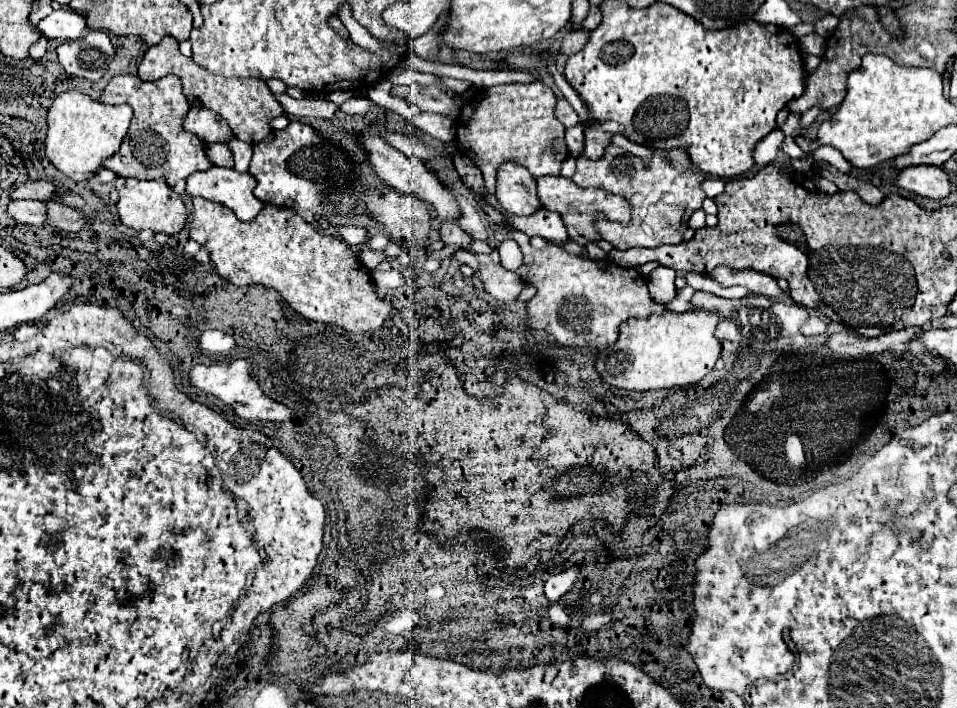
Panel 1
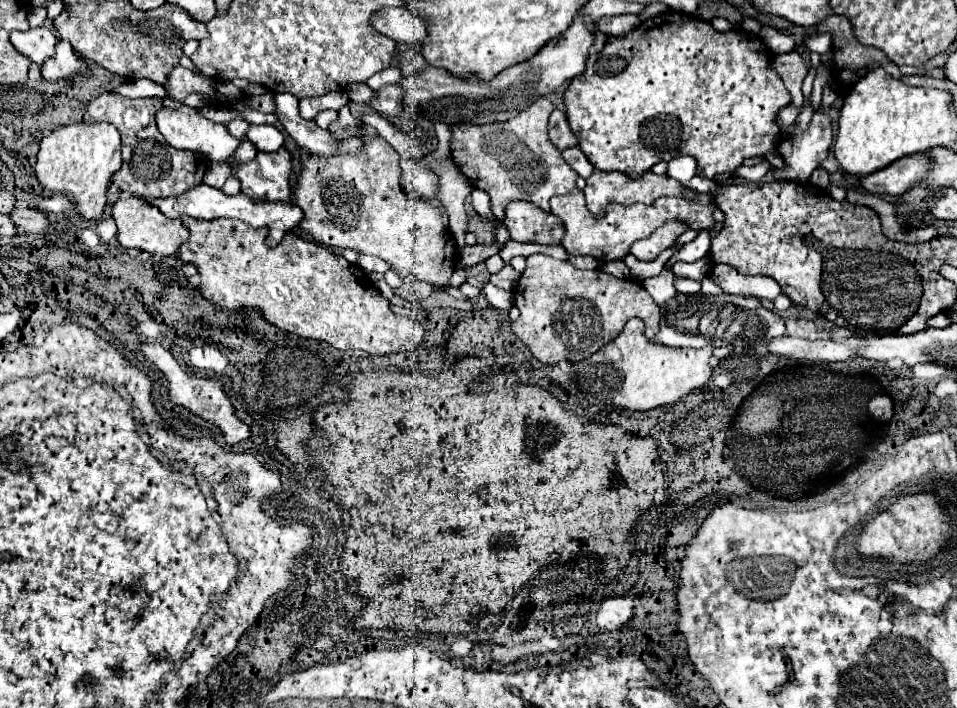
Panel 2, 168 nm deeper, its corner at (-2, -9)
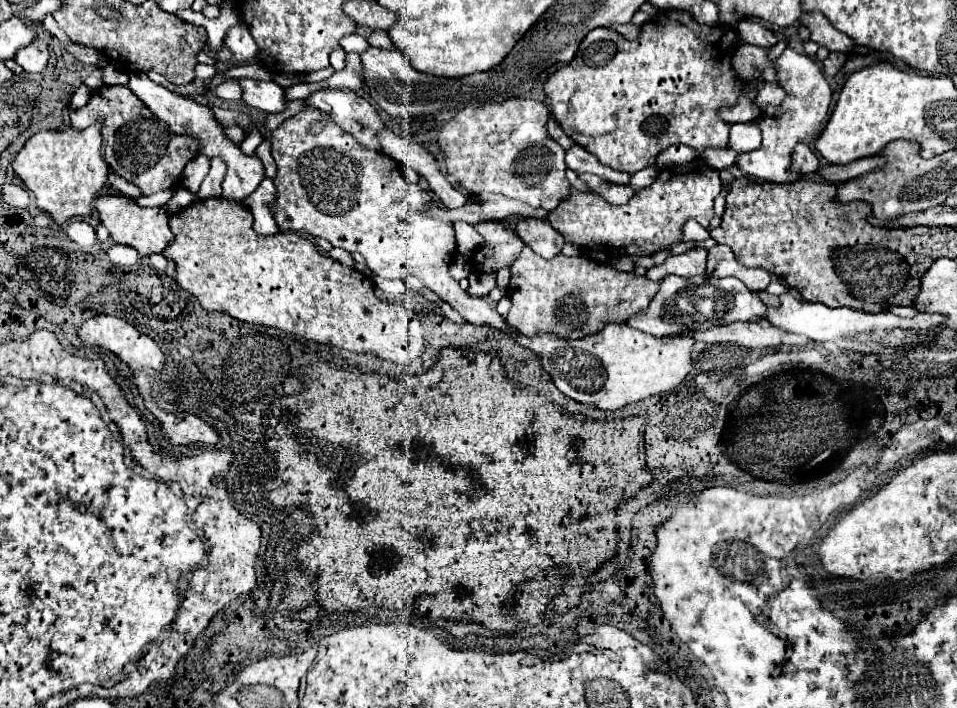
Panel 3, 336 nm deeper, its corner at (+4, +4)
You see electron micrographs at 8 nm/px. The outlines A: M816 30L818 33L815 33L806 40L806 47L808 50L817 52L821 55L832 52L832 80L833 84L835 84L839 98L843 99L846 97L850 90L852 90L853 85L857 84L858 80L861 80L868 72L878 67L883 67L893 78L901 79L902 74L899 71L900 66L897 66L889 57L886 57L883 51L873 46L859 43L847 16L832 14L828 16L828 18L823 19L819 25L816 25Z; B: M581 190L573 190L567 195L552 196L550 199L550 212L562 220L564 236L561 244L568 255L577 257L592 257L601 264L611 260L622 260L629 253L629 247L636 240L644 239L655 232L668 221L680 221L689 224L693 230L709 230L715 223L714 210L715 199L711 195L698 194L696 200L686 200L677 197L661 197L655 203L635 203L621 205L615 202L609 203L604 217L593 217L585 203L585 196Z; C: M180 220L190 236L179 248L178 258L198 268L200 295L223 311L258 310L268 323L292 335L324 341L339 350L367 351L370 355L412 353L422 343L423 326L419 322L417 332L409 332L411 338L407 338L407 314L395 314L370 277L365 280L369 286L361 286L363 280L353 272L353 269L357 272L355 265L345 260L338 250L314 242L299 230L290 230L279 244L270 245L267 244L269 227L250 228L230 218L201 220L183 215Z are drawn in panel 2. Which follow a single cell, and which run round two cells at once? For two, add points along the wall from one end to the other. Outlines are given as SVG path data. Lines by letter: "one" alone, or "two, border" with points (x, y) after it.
A: two, border (818, 33), (822, 31), (830, 33), (832, 51)
B: one
C: one

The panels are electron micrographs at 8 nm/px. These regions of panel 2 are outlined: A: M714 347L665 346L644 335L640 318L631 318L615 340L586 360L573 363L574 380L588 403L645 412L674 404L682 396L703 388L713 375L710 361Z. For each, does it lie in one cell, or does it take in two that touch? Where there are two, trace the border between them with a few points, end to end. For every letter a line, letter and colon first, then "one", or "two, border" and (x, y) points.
A: one

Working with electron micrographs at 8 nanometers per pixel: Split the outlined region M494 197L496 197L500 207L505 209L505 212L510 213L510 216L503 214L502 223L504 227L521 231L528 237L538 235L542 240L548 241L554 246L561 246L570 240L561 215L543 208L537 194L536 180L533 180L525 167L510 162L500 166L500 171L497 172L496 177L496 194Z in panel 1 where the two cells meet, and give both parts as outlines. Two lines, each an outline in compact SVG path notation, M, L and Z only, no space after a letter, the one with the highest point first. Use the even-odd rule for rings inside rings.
M510 162L500 166L497 172L494 197L500 207L512 216L532 216L543 208L536 180L525 167Z
M542 208L532 216L507 216L503 214L504 227L521 231L528 237L538 235L554 246L561 246L570 240L563 218L558 213Z

